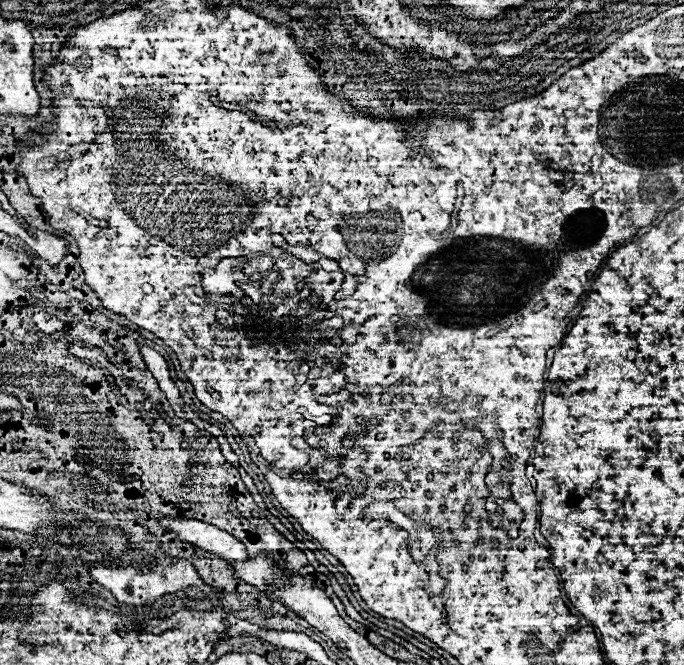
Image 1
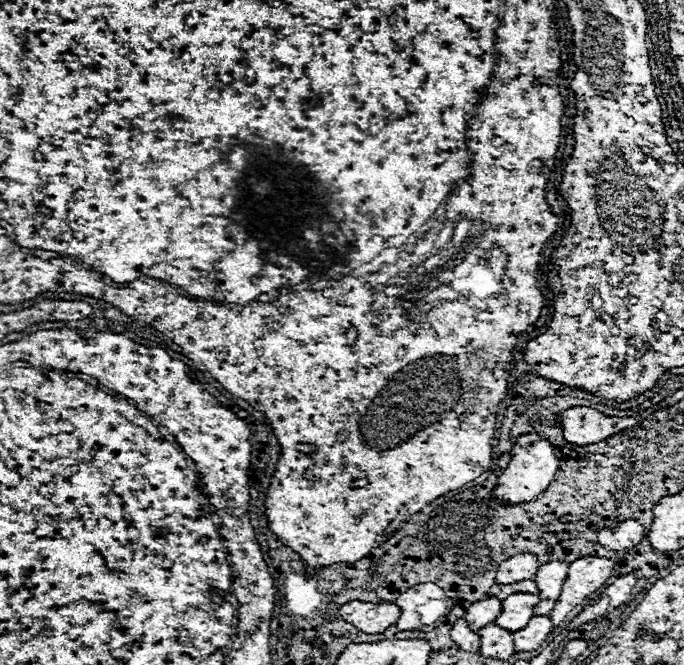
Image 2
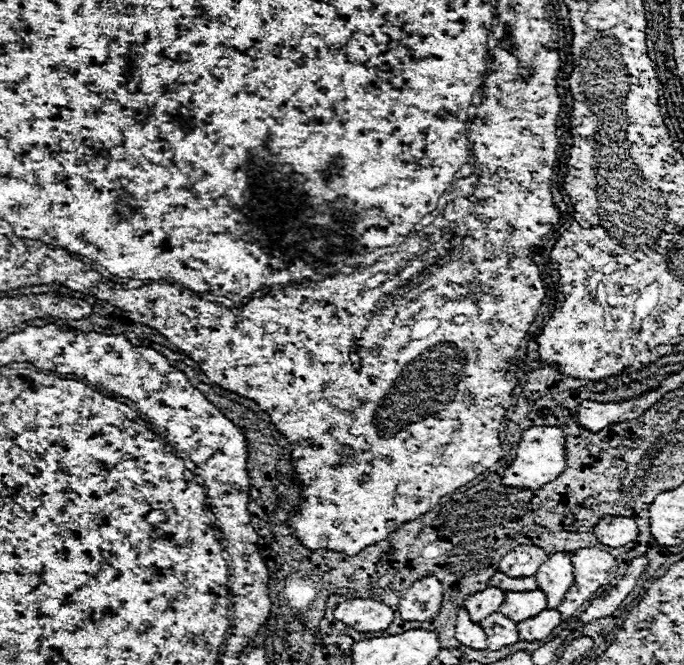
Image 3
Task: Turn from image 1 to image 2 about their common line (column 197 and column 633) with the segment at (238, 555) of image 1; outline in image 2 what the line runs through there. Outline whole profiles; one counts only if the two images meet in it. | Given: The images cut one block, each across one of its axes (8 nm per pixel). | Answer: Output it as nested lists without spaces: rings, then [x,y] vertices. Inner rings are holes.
[[[624,520],[618,522],[614,528],[602,528],[598,532],[598,544],[602,544],[606,550],[618,552],[636,546],[644,536],[644,526],[640,526],[636,520]]]

